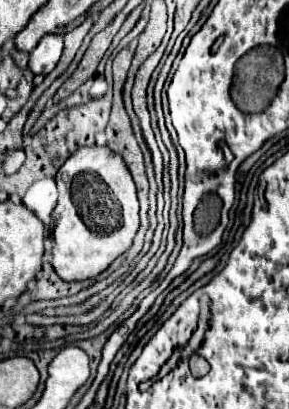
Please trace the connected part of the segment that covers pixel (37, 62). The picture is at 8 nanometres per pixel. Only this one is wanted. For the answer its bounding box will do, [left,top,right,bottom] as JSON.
[29,35,63,75]

